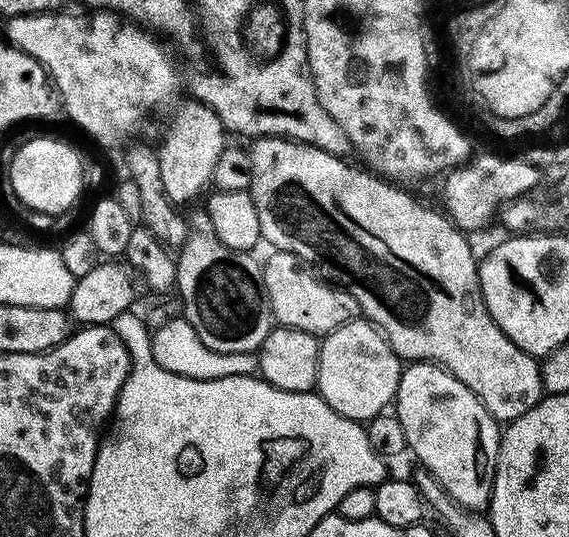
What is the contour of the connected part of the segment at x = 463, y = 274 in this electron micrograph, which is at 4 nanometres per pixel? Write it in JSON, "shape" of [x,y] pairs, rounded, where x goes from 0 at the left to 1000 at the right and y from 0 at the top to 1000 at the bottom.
{"shape":[[[448,257],[438,266],[436,277],[443,291],[443,343],[438,356],[443,365],[443,380],[450,380],[450,402],[457,402],[457,432],[462,445],[469,453],[475,449],[482,466],[513,469],[522,480],[550,497],[571,523],[613,540],[615,549],[626,559],[631,579],[671,616],[678,639],[699,657],[701,667],[721,674],[759,674],[766,682],[779,682],[789,696],[801,700],[801,708],[808,708],[840,739],[844,752],[851,752],[851,760],[858,760],[868,784],[877,790],[905,786],[954,741],[953,687],[947,669],[935,659],[921,657],[912,644],[900,641],[900,633],[893,633],[893,626],[886,626],[886,618],[865,596],[847,557],[847,538],[840,527],[842,482],[833,480],[833,466],[826,460],[824,447],[819,445],[824,441],[807,428],[775,389],[761,391],[759,385],[733,376],[714,356],[719,352],[708,350],[649,315],[627,317],[626,311],[613,309],[606,292],[578,287],[533,264],[513,264],[508,257]]]}

